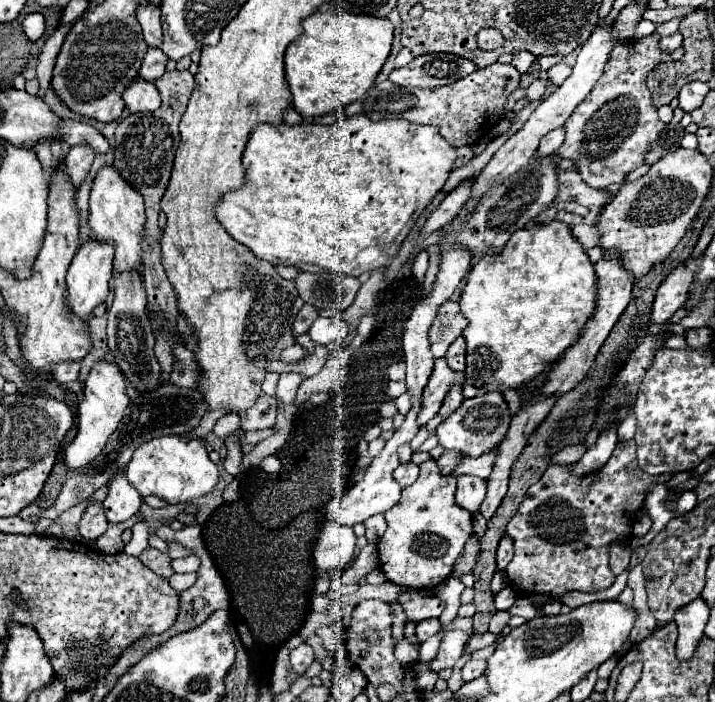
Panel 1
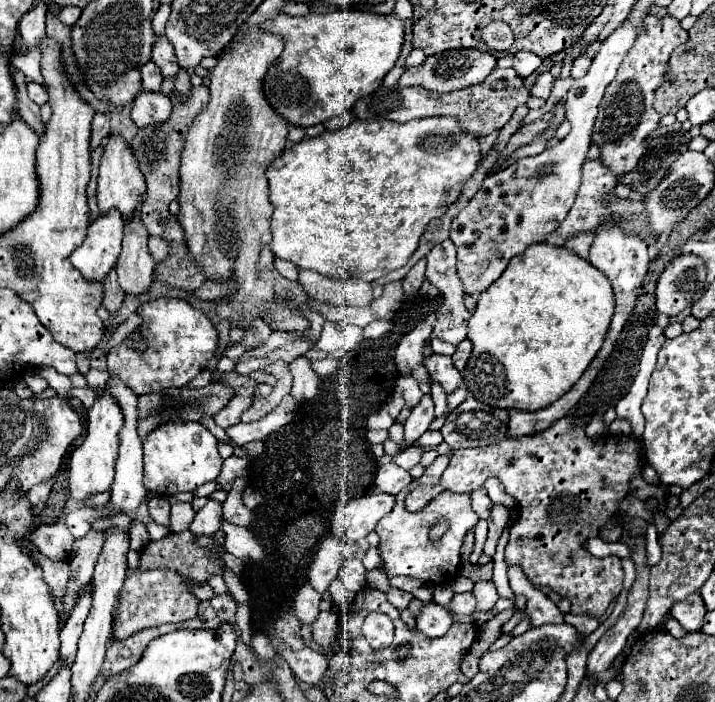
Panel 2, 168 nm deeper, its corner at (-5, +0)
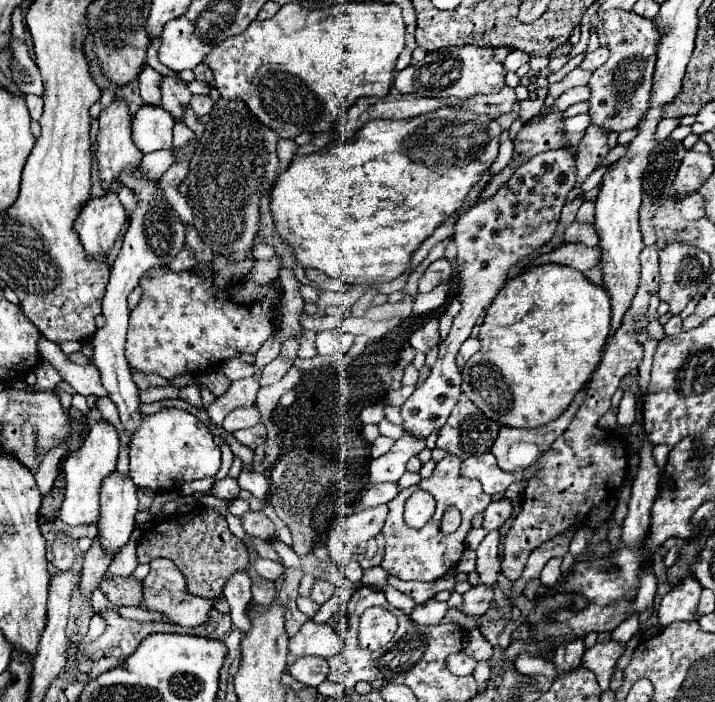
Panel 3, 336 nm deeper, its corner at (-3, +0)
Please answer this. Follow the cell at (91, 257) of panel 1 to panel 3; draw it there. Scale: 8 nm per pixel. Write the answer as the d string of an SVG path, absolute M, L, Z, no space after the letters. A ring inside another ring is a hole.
M113 191L103 197L91 197L73 223L87 255L107 253L123 225L125 209Z

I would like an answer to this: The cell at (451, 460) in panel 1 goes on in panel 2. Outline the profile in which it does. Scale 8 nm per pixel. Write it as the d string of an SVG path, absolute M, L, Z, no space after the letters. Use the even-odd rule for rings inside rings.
M559 419L555 427L549 427L539 435L527 435L527 439L501 439L495 445L453 451L451 463L437 485L441 491L471 493L481 487L487 477L499 477L505 485L505 493L519 503L519 519L509 529L509 543L505 547L506 563L523 567L523 573L533 585L545 585L569 599L573 615L591 613L593 617L601 617L609 603L621 593L623 567L617 555L599 559L593 557L585 545L591 537L599 537L599 531L619 513L619 505L629 493L631 479L633 475L639 475L641 469L641 447L635 437L609 437L607 441L591 443L591 439L585 439L583 421L573 423L569 419Z

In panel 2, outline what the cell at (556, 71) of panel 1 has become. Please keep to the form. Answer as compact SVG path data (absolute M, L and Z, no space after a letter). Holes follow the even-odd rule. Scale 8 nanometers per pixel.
M581 55L577 59L573 59L573 65L571 65L571 77L573 79L581 79L587 71L589 71L589 65L591 65L591 59L587 55Z

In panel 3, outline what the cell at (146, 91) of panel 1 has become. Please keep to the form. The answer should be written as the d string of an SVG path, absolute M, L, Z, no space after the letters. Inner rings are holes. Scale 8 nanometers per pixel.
M141 105L133 117L133 141L141 153L169 149L173 141L173 117L153 105Z

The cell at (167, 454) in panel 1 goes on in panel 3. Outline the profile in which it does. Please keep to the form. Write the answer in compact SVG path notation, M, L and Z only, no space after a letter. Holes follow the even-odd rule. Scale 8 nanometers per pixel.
M165 407L153 415L143 415L131 439L131 477L137 487L169 491L187 481L213 477L221 467L221 451L209 429L189 411Z

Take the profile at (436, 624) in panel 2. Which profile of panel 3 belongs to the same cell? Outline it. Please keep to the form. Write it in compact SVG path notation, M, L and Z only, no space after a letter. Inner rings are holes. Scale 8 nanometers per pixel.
M427 599L425 603L417 605L411 613L411 619L419 625L439 625L441 619L447 613L447 603L441 603L437 599Z

